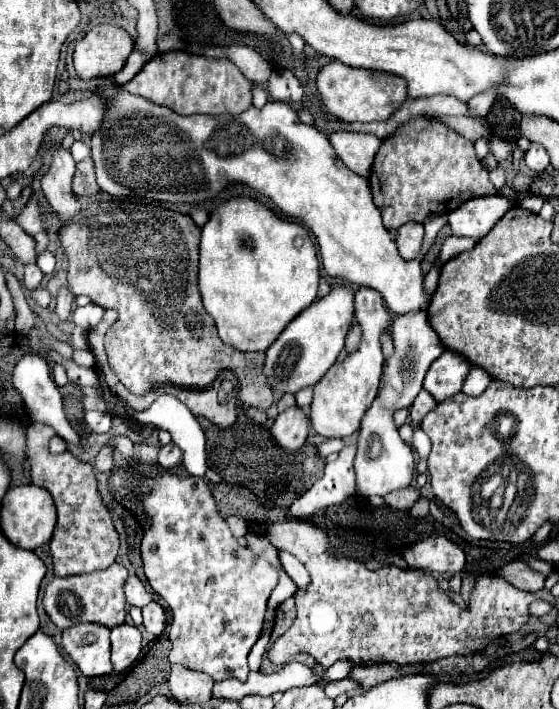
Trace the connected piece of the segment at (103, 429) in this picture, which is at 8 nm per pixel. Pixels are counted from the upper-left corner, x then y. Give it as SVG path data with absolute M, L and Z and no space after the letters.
M87 411L85 423L93 433L107 433L111 429L111 415L105 411Z

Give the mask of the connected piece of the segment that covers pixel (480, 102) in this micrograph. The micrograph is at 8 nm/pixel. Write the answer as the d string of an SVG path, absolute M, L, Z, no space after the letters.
M483 91L479 95L473 95L467 103L469 103L469 109L475 113L475 115L481 115L485 117L493 105L493 101L497 99L499 91Z

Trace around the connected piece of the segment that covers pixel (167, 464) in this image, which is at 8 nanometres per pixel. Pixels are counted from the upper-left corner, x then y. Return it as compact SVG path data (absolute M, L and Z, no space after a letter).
M171 443L171 445L163 445L163 447L159 449L157 461L159 461L161 467L171 469L171 467L175 467L175 465L181 463L181 451L179 451L173 443Z

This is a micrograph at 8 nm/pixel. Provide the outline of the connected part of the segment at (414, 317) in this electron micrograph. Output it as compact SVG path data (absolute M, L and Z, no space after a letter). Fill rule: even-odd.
M409 313L399 315L391 321L389 327L393 339L393 355L383 363L381 385L375 401L365 411L361 421L361 433L357 441L357 455L355 455L355 471L357 471L357 489L365 497L383 497L395 489L409 487L415 471L415 461L411 447L399 437L397 425L393 421L393 413L397 409L409 409L423 389L423 379L429 365L443 353L443 343L439 343L437 333L427 321L427 313ZM379 447L379 455L373 457L373 449Z

